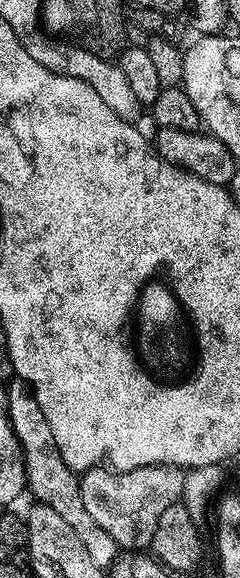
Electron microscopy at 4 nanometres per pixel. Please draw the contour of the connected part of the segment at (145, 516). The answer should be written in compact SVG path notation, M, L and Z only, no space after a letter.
M148 465L131 471L118 471L112 467L86 469L79 477L83 507L87 507L91 519L95 519L95 523L99 523L99 527L103 527L103 531L107 531L107 535L111 535L111 539L115 539L115 543L122 550L145 551L152 546L155 526L158 525L163 511L182 500L185 474L186 470L176 465Z

